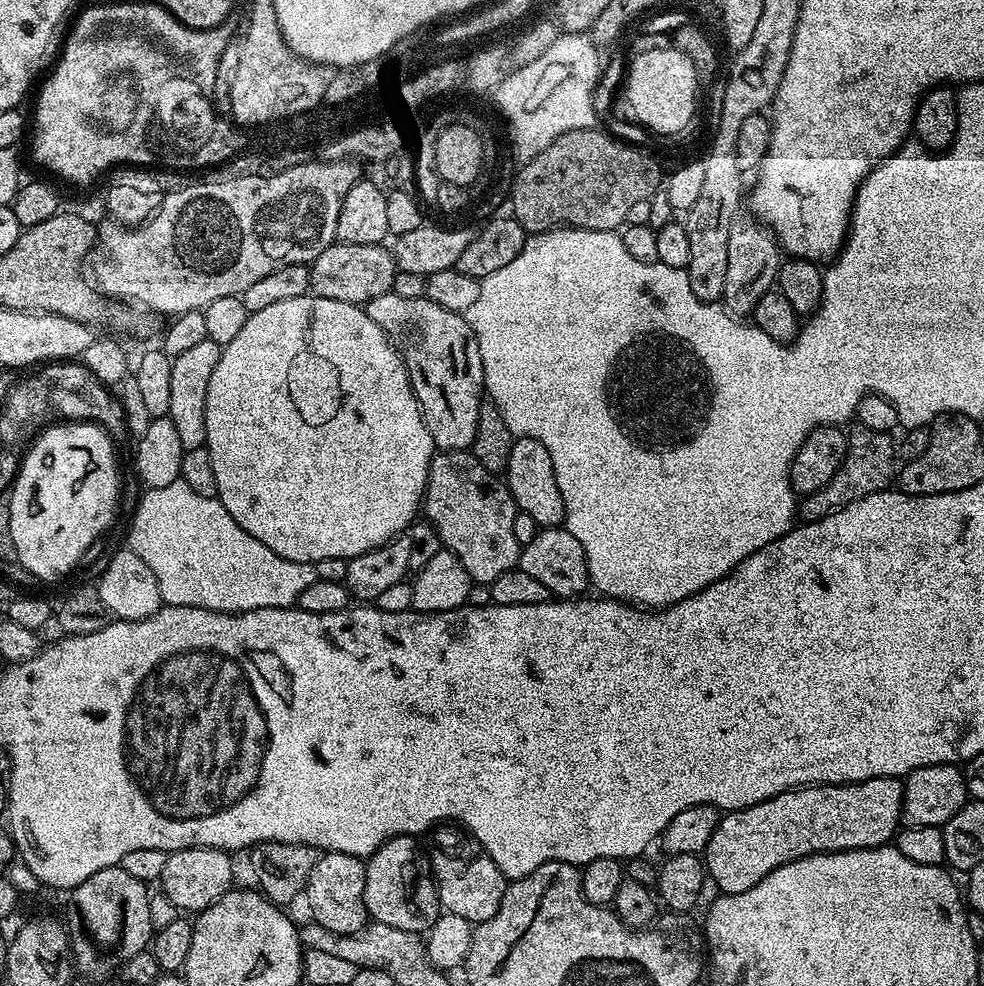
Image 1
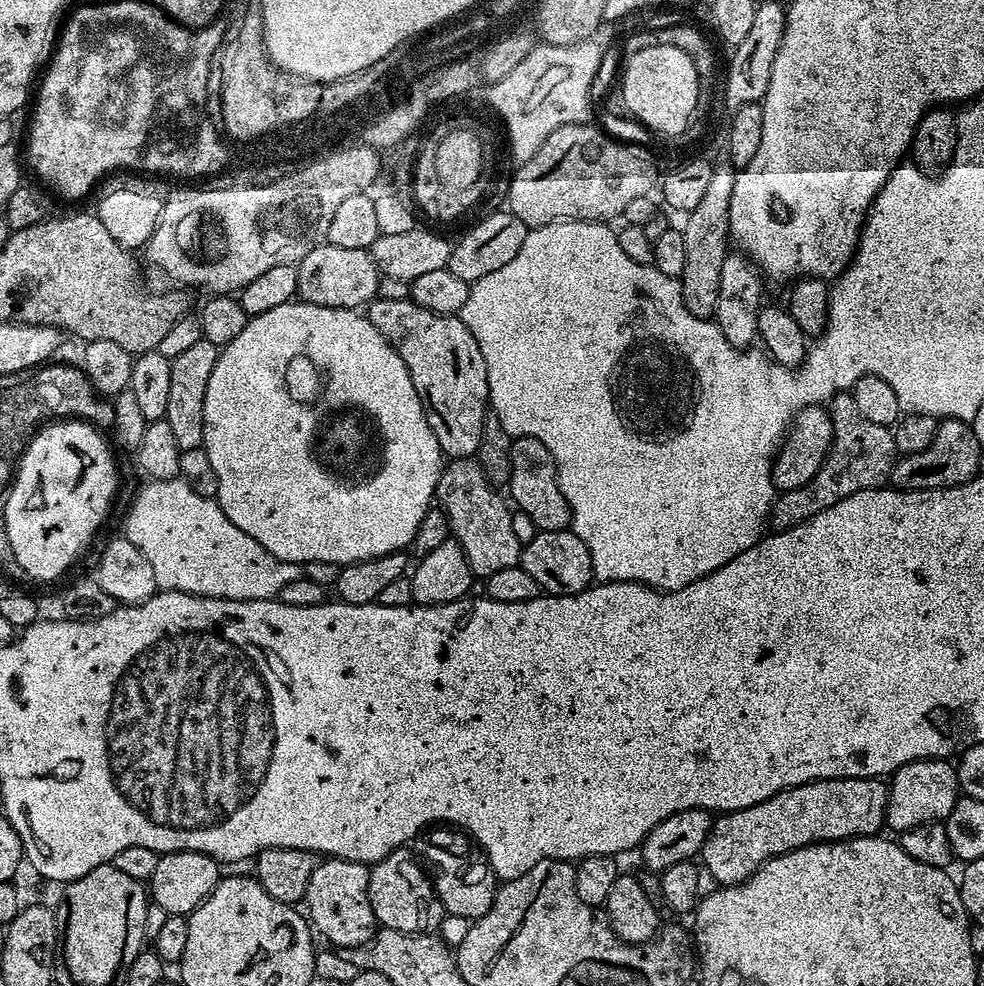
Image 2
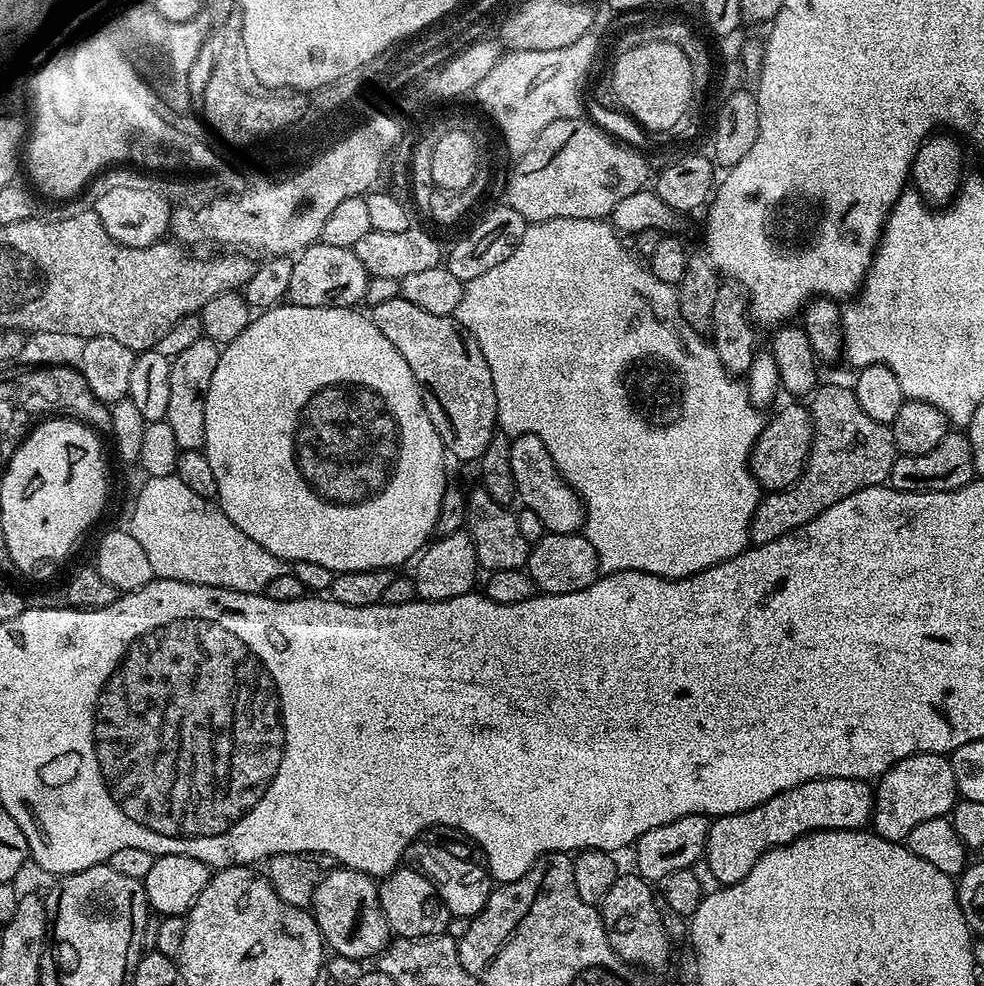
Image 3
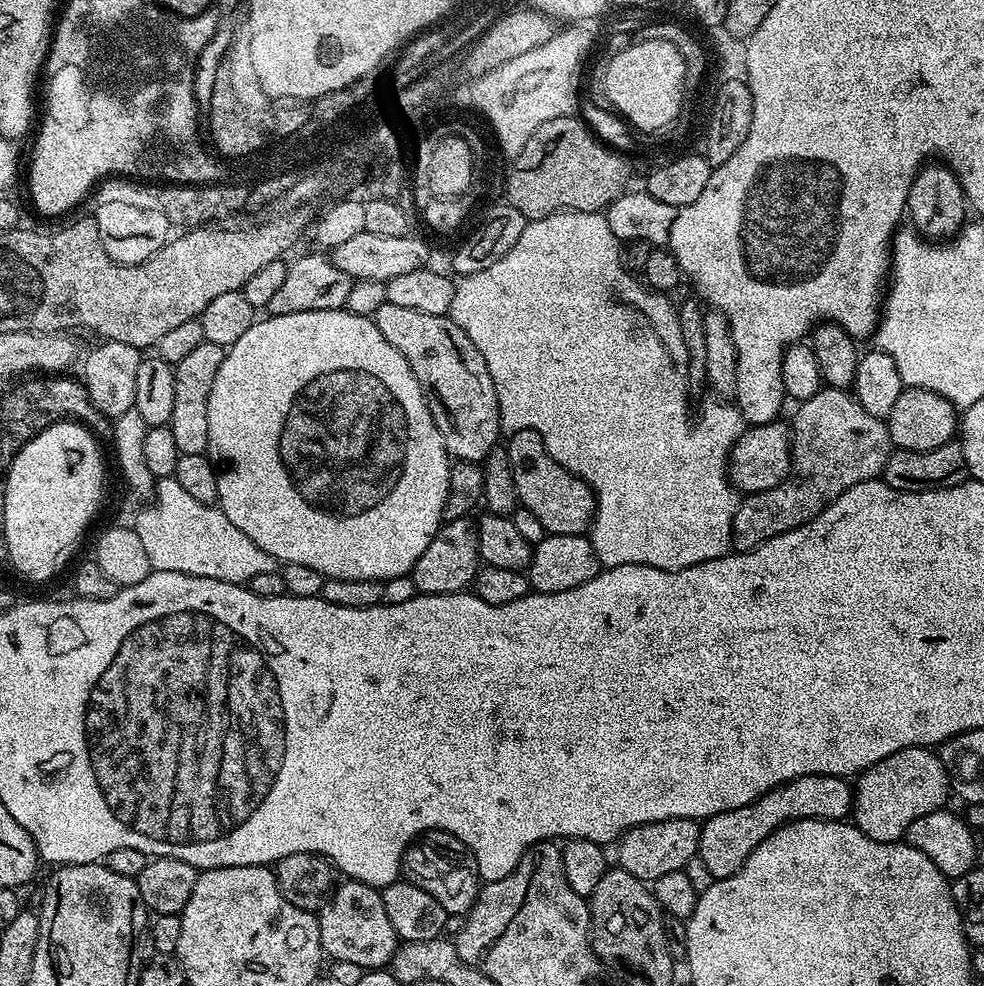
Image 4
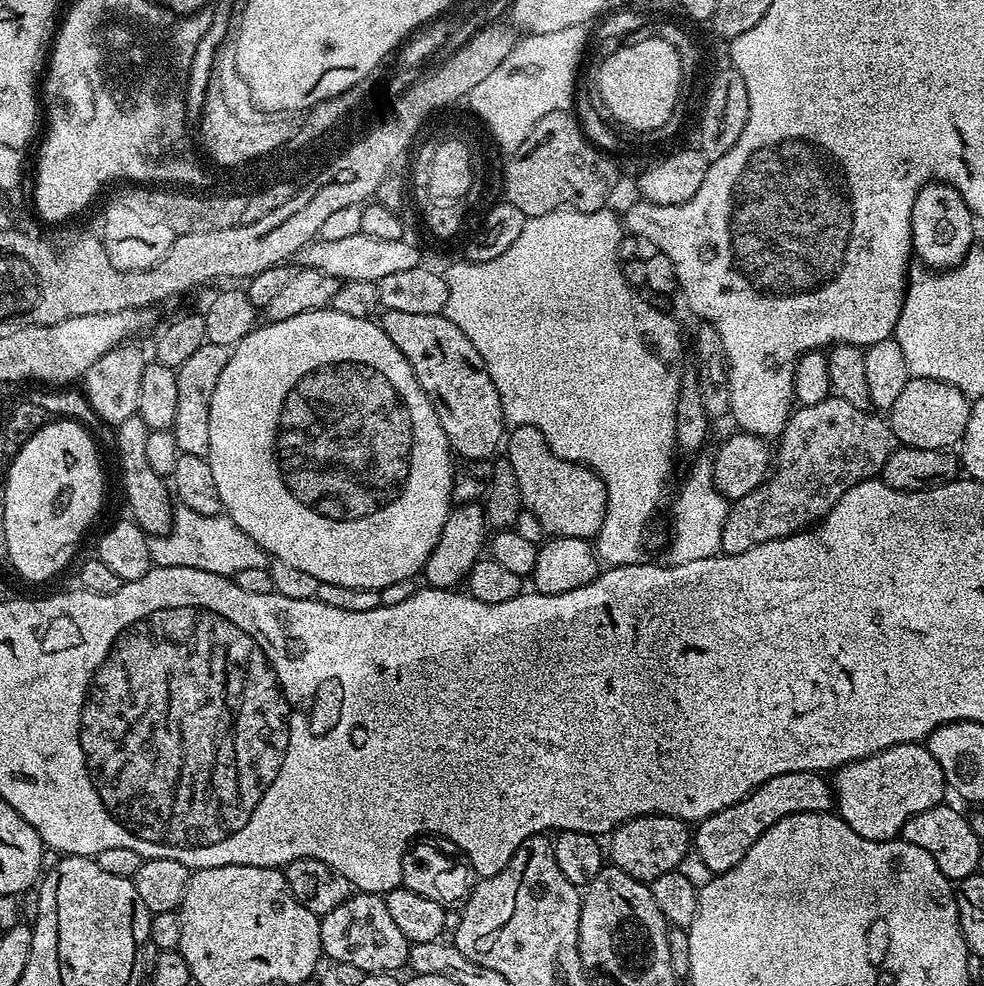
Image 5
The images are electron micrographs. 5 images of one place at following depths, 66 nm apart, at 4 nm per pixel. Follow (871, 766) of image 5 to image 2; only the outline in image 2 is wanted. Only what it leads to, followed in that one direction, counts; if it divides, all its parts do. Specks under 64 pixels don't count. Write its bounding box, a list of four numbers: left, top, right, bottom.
[884,759,961,834]

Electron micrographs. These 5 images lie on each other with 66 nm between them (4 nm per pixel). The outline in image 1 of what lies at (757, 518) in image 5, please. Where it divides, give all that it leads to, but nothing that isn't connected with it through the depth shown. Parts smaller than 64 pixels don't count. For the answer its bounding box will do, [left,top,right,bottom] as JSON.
[798,427,898,521]

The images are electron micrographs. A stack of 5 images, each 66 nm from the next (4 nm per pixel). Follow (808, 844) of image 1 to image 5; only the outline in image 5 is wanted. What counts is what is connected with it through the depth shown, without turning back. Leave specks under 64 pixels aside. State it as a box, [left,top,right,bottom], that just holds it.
[694,772,834,874]

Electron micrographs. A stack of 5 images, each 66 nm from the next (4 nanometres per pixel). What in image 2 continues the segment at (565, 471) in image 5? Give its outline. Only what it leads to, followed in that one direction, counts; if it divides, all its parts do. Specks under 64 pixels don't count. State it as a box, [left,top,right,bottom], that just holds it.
[506,436,572,531]

